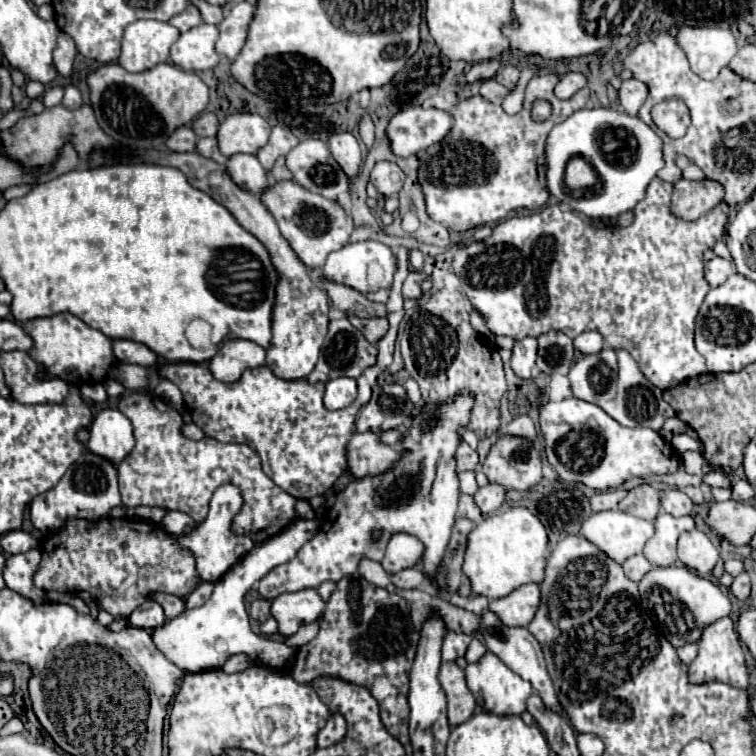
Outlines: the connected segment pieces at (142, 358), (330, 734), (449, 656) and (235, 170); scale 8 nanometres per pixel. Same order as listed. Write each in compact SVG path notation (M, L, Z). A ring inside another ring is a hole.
M117 339L117 341L113 341L113 353L115 353L117 361L121 361L121 363L133 363L133 365L141 365L141 367L157 365L157 355L143 343Z
M331 715L327 725L319 731L317 745L319 747L331 747L339 743L345 737L345 719L341 715Z
M447 631L445 641L443 641L443 659L445 661L455 661L457 657L463 657L467 651L471 637L455 631Z
M247 153L231 155L227 159L225 169L241 189L251 191L255 195L261 193L269 185L267 173L265 173L265 169L261 167L261 163L255 155L247 155Z

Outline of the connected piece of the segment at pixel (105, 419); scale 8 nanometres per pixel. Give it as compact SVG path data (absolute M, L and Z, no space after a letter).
M103 409L89 427L87 449L113 465L119 465L135 447L133 427L117 409Z

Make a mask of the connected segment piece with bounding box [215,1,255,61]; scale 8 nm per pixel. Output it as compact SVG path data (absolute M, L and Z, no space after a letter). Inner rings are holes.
M243 1L237 3L229 15L219 23L219 39L217 39L217 53L225 55L227 59L235 59L245 45L247 39L247 29L253 19L253 3Z

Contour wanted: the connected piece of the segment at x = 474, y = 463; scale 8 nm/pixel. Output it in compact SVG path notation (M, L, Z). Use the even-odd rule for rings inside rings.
M461 443L457 449L457 471L477 471L479 469L479 455L475 449L471 449L467 443Z

